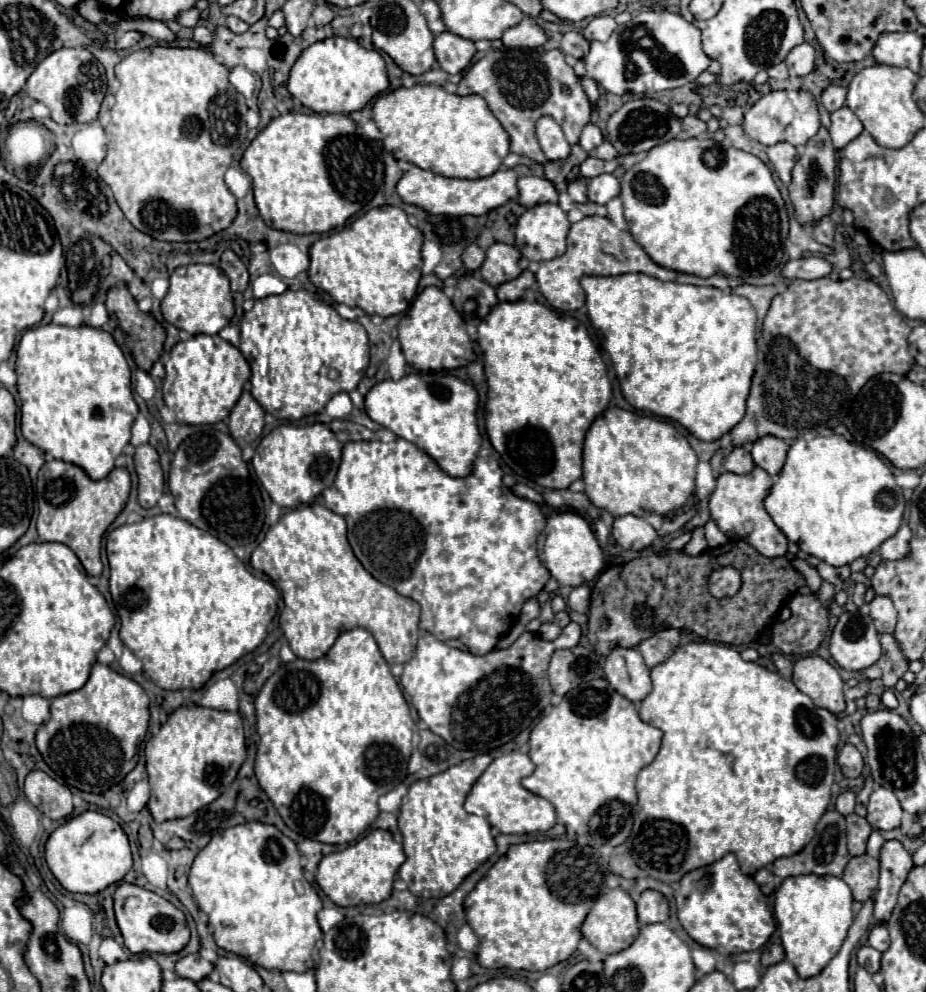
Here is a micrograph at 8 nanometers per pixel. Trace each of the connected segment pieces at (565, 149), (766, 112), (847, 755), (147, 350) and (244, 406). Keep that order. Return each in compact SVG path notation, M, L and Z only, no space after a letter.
M543 116L537 122L537 138L539 138L539 144L543 148L543 154L549 160L563 160L569 156L571 146L567 144L563 130L549 116Z
M773 90L759 98L743 120L743 130L751 140L757 140L763 146L771 146L777 142L789 142L793 146L807 144L815 132L819 130L819 110L817 100L811 92L805 90Z
M849 742L839 750L837 762L841 766L841 772L847 778L857 778L861 774L861 770L863 770L863 758L861 758L859 750L853 744L849 744Z
M123 284L107 292L107 310L117 316L119 326L125 334L135 334L133 358L141 370L149 372L153 362L159 360L163 350L165 342L163 326L157 320L153 320L151 314L143 314L137 308L135 298Z
M243 392L229 416L229 432L241 448L261 436L265 424L263 416L265 410L259 406L259 402L249 392Z

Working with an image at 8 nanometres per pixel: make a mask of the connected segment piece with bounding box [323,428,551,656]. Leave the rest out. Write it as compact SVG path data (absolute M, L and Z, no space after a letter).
M383 428L376 432L374 440L347 442L343 446L343 456L341 456L341 464L339 464L335 482L329 488L323 490L323 502L329 510L333 510L335 514L339 514L347 520L347 540L349 540L353 552L355 552L357 560L363 564L363 568L373 578L377 578L379 582L391 586L401 596L407 596L407 598L415 600L421 606L419 628L431 632L439 640L459 638L465 646L469 646L469 650L473 654L481 656L481 654L491 652L493 646L515 626L523 604L529 598L535 598L543 590L547 580L551 578L551 574L547 572L547 568L543 568L543 564L537 556L537 540L539 540L539 534L545 530L545 516L541 514L541 510L535 502L529 502L529 500L523 500L523 498L515 496L503 484L503 472L501 472L499 464L493 458L481 458L479 456L479 458L475 458L473 470L471 470L469 476L451 478L425 452L419 452L411 442L407 442L407 440L395 436L390 430Z

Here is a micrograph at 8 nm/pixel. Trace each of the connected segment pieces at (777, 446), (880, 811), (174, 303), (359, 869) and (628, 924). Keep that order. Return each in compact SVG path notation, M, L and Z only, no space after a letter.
M761 436L755 440L751 456L757 466L767 470L771 476L777 476L785 464L789 444L777 436Z
M877 788L871 794L867 810L867 822L877 830L893 830L901 826L903 808L897 796L887 788Z
M189 264L177 268L171 274L171 286L161 300L163 318L189 334L217 334L233 318L233 296L229 290L229 278L221 268L211 264Z
M373 830L345 850L331 852L319 862L317 884L337 906L357 906L357 904L379 904L389 898L393 890L393 880L399 866L405 862L403 846L397 844L387 830Z
M621 888L609 890L607 894L597 898L595 908L591 908L591 912L587 914L587 918L581 926L581 932L603 954L615 954L615 952L625 950L627 946L633 944L635 936L639 934L639 922L635 916L635 902Z

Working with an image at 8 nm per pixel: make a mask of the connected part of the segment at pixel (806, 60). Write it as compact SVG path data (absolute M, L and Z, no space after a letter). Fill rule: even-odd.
M809 42L795 46L787 54L785 64L789 68L789 76L807 76L815 68L815 48Z

